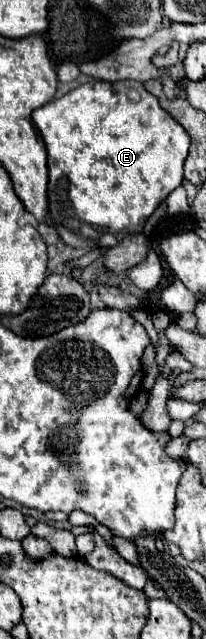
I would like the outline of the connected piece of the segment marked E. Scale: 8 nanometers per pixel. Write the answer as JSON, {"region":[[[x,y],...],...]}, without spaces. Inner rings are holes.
{"region":[[[104,80],[86,82],[86,84],[82,84],[82,86],[74,88],[74,90],[70,90],[70,92],[64,94],[62,98],[50,100],[48,104],[44,104],[44,106],[40,106],[38,110],[32,112],[32,120],[34,120],[34,124],[36,124],[36,128],[38,128],[40,136],[42,136],[42,140],[44,140],[44,144],[46,144],[46,152],[48,152],[48,178],[50,178],[50,180],[48,180],[48,218],[54,222],[62,244],[66,244],[66,246],[70,246],[70,248],[76,248],[76,250],[86,250],[86,248],[92,248],[92,246],[96,246],[96,248],[110,248],[110,246],[114,246],[114,244],[118,242],[120,234],[126,234],[126,232],[142,232],[142,230],[144,230],[144,222],[148,220],[148,216],[158,208],[158,204],[160,204],[162,200],[166,200],[166,196],[168,196],[174,188],[180,186],[180,182],[182,182],[182,178],[184,178],[184,176],[182,176],[182,166],[184,166],[184,160],[186,160],[186,156],[188,156],[188,146],[190,146],[190,138],[188,138],[186,130],[184,130],[180,124],[176,124],[170,114],[166,114],[166,112],[162,110],[158,98],[152,96],[150,92],[146,92],[146,88],[142,83],[132,80],[132,88],[136,89],[139,94],[142,94],[140,102],[136,102],[136,104],[134,104],[132,100],[128,100],[128,96],[126,96],[126,92],[124,92],[124,90],[126,90],[126,82],[114,82],[114,84],[108,84],[108,82],[104,82]],[[74,218],[76,218],[80,224],[90,224],[90,226],[100,228],[102,236],[100,236],[98,240],[86,240],[86,238],[82,238],[80,234],[74,236]]]}

